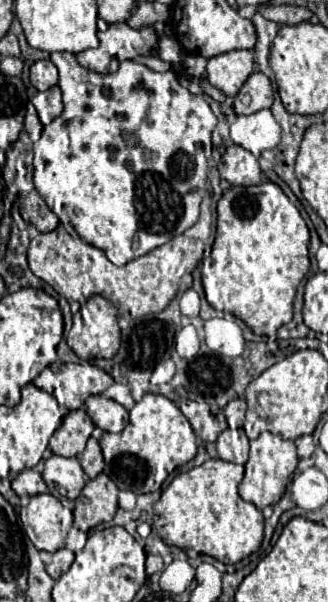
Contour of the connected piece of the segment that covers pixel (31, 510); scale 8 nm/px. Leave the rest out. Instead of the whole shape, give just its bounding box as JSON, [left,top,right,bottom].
[22,493,73,551]

